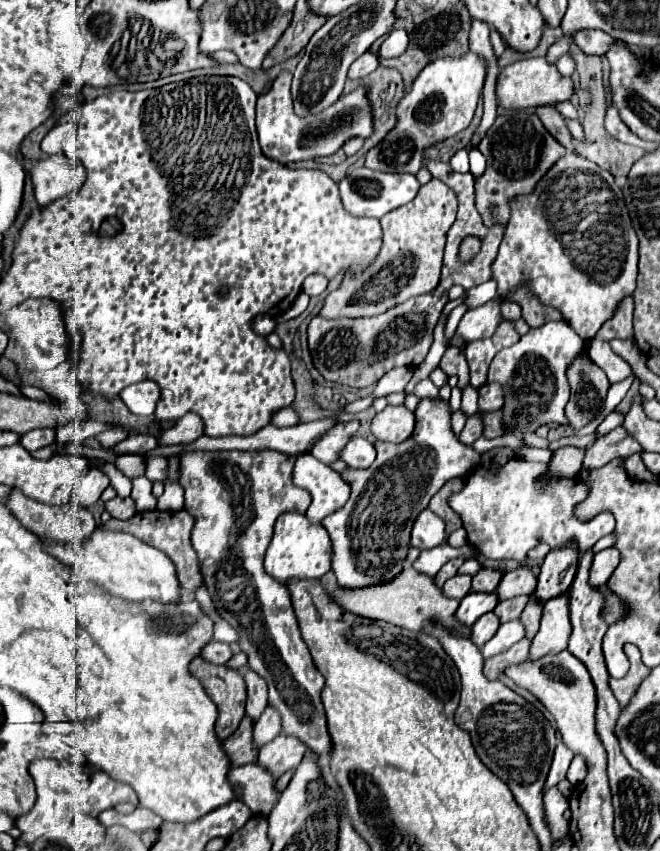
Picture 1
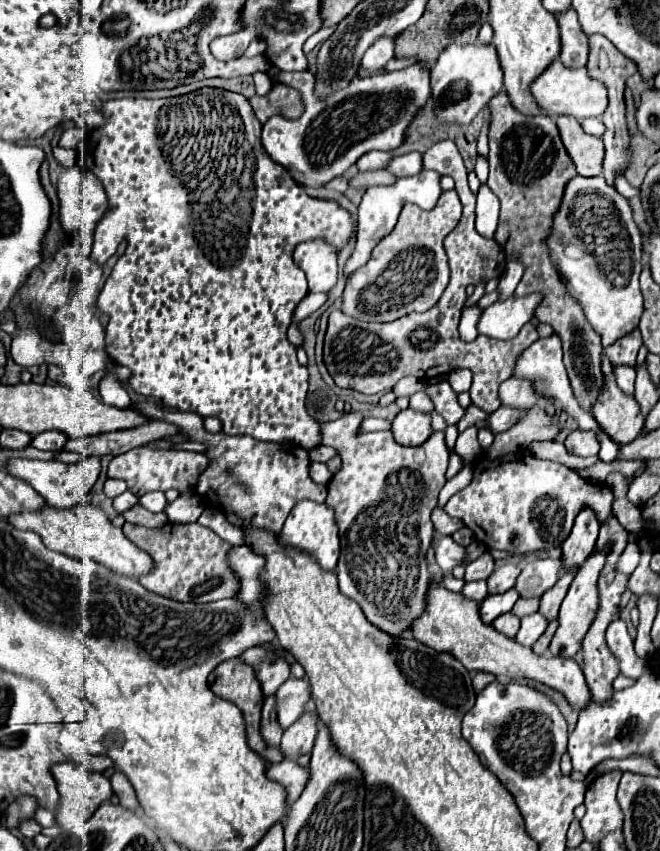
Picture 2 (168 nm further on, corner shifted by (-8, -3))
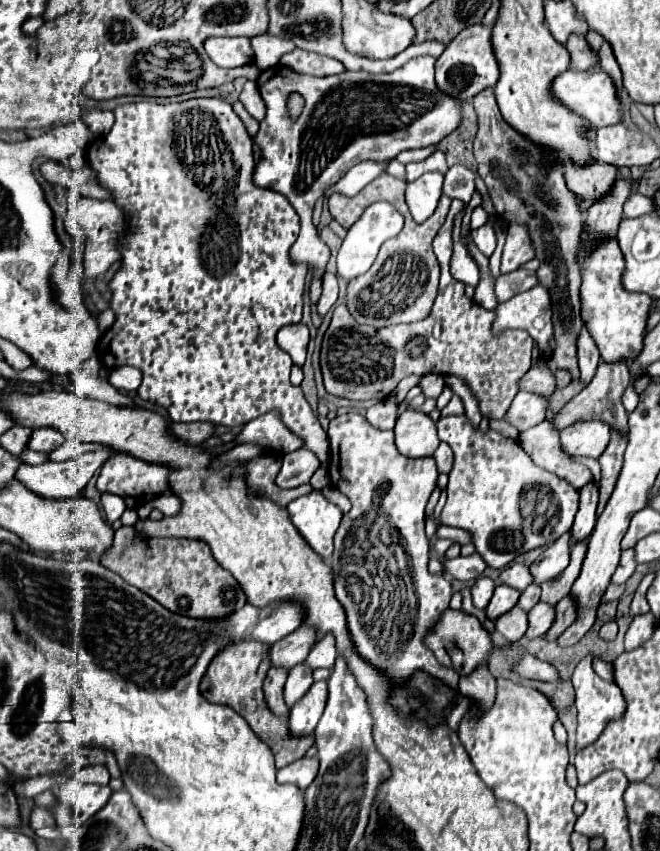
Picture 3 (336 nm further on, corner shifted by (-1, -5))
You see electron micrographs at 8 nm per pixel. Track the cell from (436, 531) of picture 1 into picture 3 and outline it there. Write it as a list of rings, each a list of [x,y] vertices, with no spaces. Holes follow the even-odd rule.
[[[478,553],[470,555],[470,557],[456,557],[456,559],[444,559],[446,571],[460,581],[472,581],[478,579],[482,575],[482,571],[486,569],[486,563],[482,561],[482,557],[478,557]]]

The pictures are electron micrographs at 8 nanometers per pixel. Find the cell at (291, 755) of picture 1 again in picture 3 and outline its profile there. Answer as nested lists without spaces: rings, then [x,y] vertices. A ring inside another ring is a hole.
[[[316,681],[308,689],[308,693],[298,703],[294,703],[294,707],[290,709],[290,731],[294,735],[306,735],[314,731],[316,723],[322,717],[326,697],[328,697],[328,683]]]

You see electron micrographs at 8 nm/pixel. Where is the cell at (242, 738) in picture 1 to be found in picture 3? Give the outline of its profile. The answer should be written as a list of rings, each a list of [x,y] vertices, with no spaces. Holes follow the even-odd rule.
[[[270,667],[268,677],[264,681],[264,695],[266,695],[268,707],[278,717],[286,717],[286,713],[290,713],[288,705],[282,699],[282,685],[286,683],[286,673],[288,673],[288,669]]]

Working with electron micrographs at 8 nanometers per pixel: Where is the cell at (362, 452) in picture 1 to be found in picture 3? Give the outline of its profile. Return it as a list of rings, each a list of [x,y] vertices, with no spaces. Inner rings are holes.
[[[298,449],[282,457],[282,467],[276,475],[276,485],[292,489],[310,481],[314,471],[320,467],[318,457],[310,449]]]

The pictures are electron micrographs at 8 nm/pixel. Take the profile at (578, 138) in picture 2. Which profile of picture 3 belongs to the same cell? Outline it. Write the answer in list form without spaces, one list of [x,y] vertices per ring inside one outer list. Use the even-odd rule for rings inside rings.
[[[564,165],[564,179],[570,191],[574,191],[576,201],[580,211],[588,211],[590,205],[594,201],[598,201],[598,197],[606,197],[606,193],[610,193],[610,189],[614,187],[614,181],[618,177],[618,169],[612,165],[588,165],[584,167],[574,167]]]

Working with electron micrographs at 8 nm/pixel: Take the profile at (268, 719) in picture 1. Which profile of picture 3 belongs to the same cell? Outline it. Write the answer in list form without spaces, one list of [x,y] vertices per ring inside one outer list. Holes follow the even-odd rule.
[[[298,663],[298,665],[294,665],[294,669],[290,669],[290,675],[288,675],[288,681],[284,687],[284,699],[286,699],[288,707],[292,707],[310,689],[310,685],[314,683],[312,673],[314,673],[314,669],[308,667],[306,663]]]

